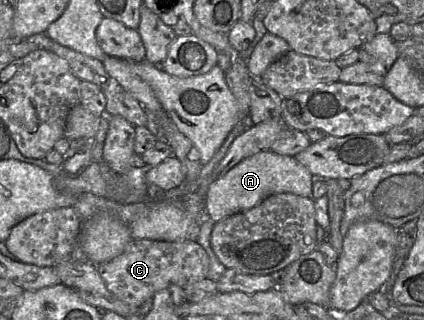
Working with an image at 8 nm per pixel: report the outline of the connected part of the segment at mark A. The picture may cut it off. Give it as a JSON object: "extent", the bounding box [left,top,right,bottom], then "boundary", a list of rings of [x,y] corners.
{"extent":[206,151,313,223],"boundary":[[[261,151],[236,164],[213,181],[206,194],[206,211],[216,223],[232,214],[251,209],[273,194],[292,193],[312,198],[313,176],[294,156]]]}

